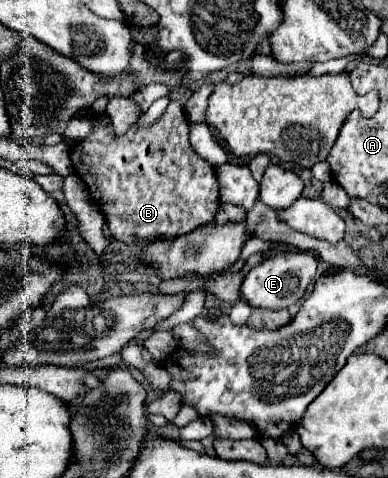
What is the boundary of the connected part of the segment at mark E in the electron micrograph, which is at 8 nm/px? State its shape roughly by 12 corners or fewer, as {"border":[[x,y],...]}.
{"border":[[277,250],[247,272],[253,308],[291,308],[315,278],[311,252]]}

